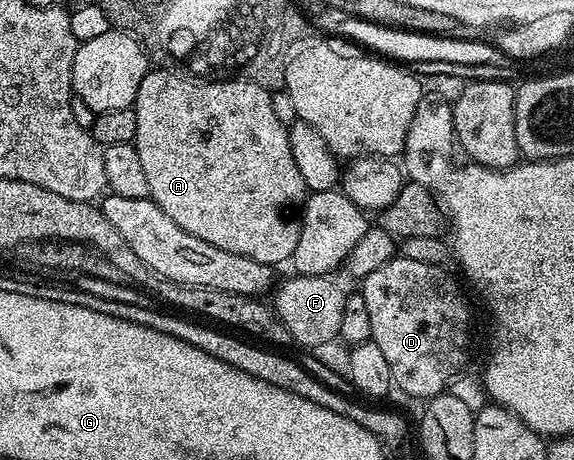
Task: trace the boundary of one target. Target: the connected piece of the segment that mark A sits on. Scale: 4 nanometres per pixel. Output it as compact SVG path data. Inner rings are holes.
M147 69L144 80L140 80L140 88L136 92L136 100L132 107L136 112L136 136L133 144L136 152L140 152L140 161L144 163L144 172L148 176L149 198L161 208L164 216L180 224L180 228L196 236L196 240L204 240L216 248L224 248L224 252L236 252L236 256L248 256L248 260L256 260L260 264L272 267L277 267L278 262L289 263L296 252L296 240L300 240L300 215L308 191L296 168L296 160L292 160L288 126L280 122L279 117L275 115L275 109L272 108L271 91L243 80L199 80L185 73L176 73L173 69Z

